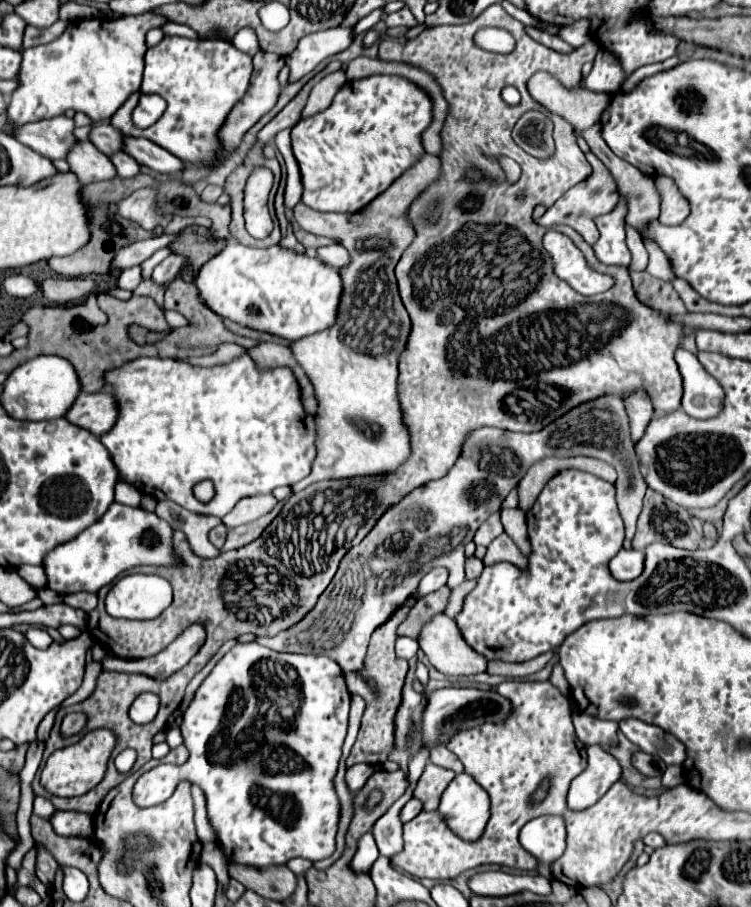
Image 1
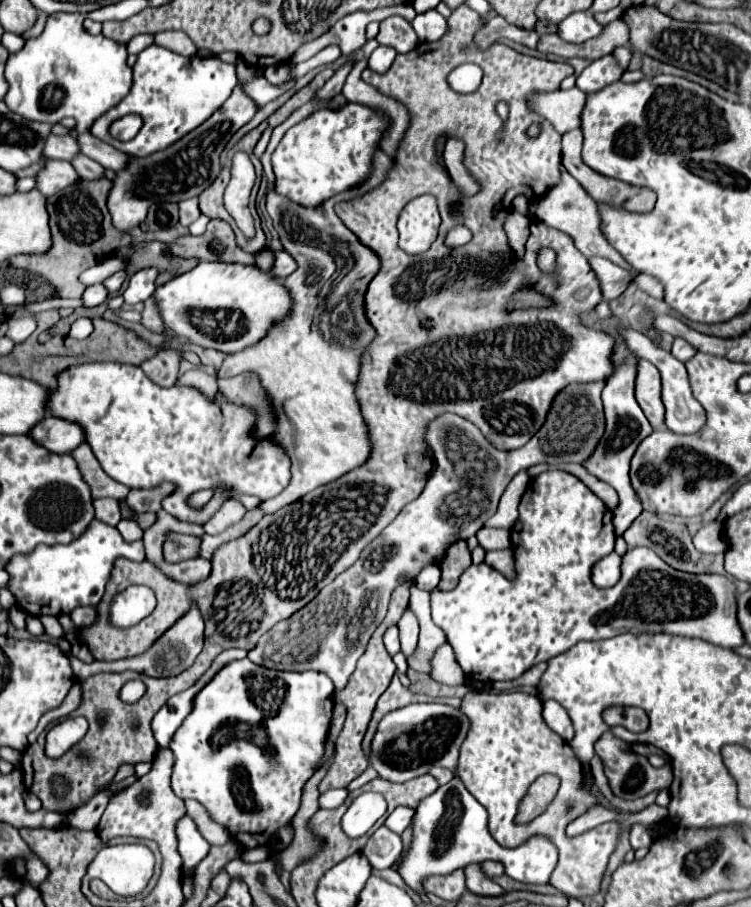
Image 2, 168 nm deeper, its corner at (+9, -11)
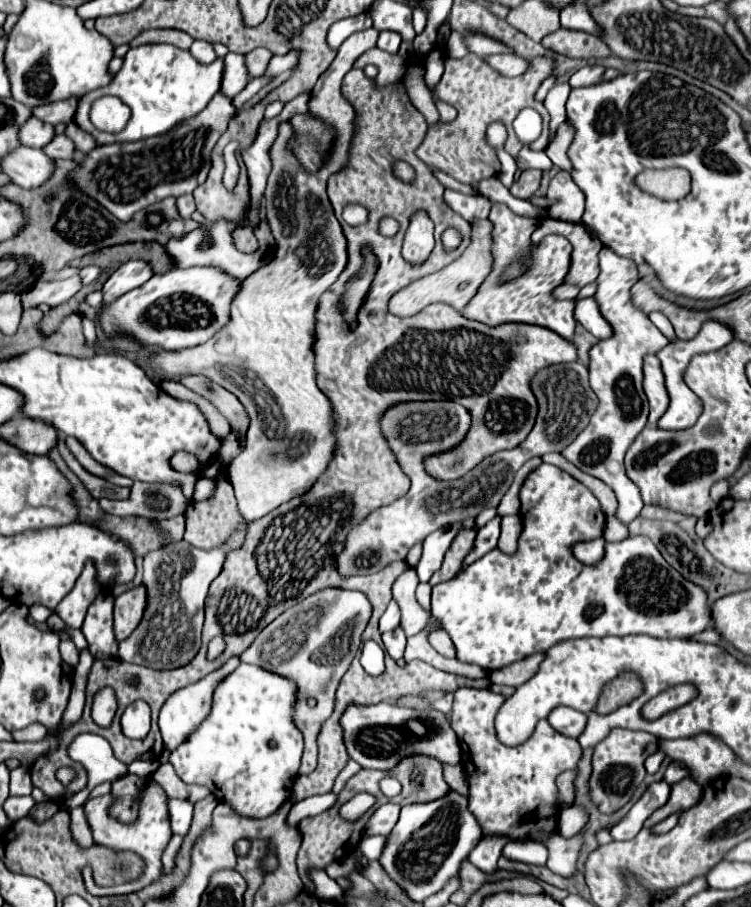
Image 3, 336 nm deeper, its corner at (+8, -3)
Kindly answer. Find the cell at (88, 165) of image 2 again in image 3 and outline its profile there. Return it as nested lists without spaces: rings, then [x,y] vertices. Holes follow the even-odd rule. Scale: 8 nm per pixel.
[[[56,131],[54,139],[50,141],[50,145],[42,147],[42,151],[46,155],[50,155],[52,159],[72,159],[72,153],[74,153],[74,143],[60,131]]]

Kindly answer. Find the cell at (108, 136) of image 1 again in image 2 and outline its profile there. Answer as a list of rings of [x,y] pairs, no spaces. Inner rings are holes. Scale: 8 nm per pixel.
[[[49,135],[47,141],[45,141],[45,149],[43,149],[43,155],[49,157],[49,159],[65,159],[65,161],[71,161],[77,157],[79,147],[77,147],[77,139],[73,135],[63,135],[63,137],[57,137],[57,135]]]

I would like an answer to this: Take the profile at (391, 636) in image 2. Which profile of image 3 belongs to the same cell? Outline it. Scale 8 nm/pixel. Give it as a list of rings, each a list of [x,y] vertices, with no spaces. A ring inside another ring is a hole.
[[[394,599],[390,601],[388,609],[384,611],[382,619],[380,619],[380,631],[392,631],[396,625],[400,625],[400,607],[398,603],[394,603]]]

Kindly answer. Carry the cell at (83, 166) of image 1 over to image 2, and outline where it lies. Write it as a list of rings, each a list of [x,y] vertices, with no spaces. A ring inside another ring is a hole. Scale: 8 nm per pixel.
[[[47,161],[45,169],[37,175],[37,189],[45,197],[49,197],[79,181],[81,177],[77,177],[77,171],[71,167],[69,161]]]

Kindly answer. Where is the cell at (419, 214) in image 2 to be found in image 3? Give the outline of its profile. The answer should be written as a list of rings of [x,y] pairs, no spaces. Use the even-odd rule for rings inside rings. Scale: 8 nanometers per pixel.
[[[416,213],[404,237],[402,257],[412,265],[422,265],[434,249],[434,223],[424,215]]]

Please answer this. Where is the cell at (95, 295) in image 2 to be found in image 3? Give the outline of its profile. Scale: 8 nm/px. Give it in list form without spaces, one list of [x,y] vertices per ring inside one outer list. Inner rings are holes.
[[[78,275],[64,281],[54,281],[54,283],[36,283],[32,289],[22,293],[22,303],[24,303],[24,309],[36,307],[40,303],[58,305],[68,301],[76,291],[80,291],[80,287],[82,283]]]

